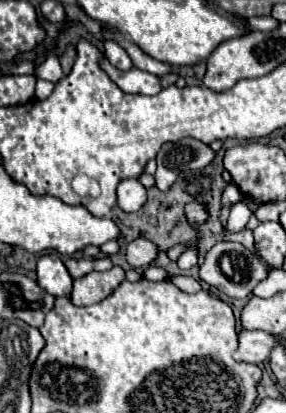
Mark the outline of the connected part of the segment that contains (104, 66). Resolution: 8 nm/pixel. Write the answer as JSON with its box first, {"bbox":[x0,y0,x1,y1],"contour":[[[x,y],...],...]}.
{"bbox":[99,58,161,96],"contour":[[[101,58],[99,66],[127,94],[149,94],[151,96],[151,94],[159,94],[161,92],[159,78],[149,74],[149,72],[143,72],[139,68],[131,68],[127,72],[121,72],[115,66],[111,66],[111,62],[107,58]]]}

